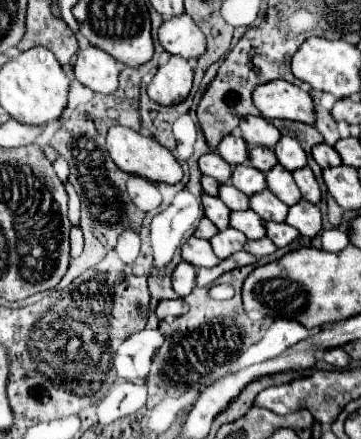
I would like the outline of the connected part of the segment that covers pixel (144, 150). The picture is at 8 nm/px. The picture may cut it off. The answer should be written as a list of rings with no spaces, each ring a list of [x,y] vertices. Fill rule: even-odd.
[[[113,125],[113,129],[109,129],[109,133],[107,133],[107,151],[119,169],[145,177],[149,181],[179,183],[183,177],[183,169],[177,163],[175,155],[167,147],[163,147],[159,141],[155,141],[153,137],[143,137],[135,129],[129,129],[123,125]]]

